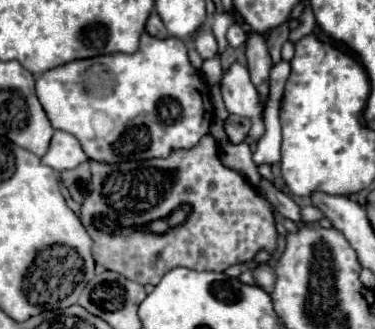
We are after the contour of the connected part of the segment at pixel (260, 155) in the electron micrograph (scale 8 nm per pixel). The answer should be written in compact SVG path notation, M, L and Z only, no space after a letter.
M274 64L270 72L270 90L264 112L264 124L267 126L263 138L257 142L257 152L253 153L255 164L275 164L281 158L281 123L279 118L280 101L285 83L291 72L289 64Z

